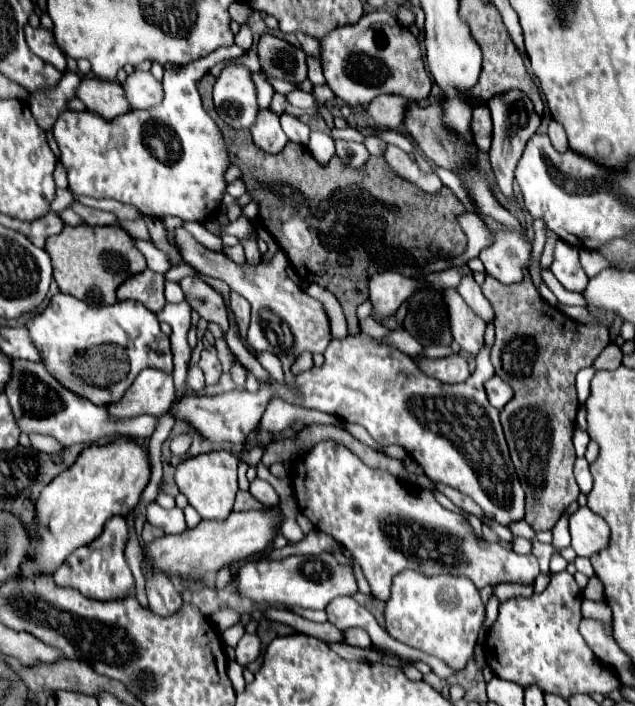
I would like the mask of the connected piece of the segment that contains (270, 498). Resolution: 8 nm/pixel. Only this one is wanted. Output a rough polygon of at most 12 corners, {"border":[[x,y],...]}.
{"border":[[254,479],[250,493],[266,507],[280,499],[268,481]]}

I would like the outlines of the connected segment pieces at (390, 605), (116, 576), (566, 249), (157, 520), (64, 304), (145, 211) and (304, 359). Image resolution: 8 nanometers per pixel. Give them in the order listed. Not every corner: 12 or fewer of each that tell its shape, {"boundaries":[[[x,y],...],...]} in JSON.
{"boundaries":[[[402,571],[392,639],[460,671],[486,607],[466,577]],[[112,517],[100,537],[56,571],[58,585],[100,601],[132,593],[124,559],[128,519]],[[556,245],[550,269],[564,289],[584,293],[588,285],[578,251]],[[146,505],[146,519],[164,533],[186,529],[182,509]],[[58,293],[28,323],[46,369],[96,405],[174,369],[136,301]],[[236,44],[164,71],[110,121],[60,113],[70,191],[204,221],[228,151],[196,83]],[[304,353],[292,365],[294,373],[314,367],[312,353]]]}

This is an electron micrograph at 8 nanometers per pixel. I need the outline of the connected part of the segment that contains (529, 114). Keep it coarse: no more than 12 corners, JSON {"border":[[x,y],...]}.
{"border":[[522,91],[492,97],[490,165],[508,201],[518,159],[540,125]]}

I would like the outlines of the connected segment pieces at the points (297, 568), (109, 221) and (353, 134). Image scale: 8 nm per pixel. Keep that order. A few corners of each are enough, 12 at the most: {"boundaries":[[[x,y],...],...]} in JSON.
{"boundaries":[[[330,553],[252,561],[238,591],[280,607],[326,609],[356,595]],[[72,203],[72,211],[91,226],[112,225],[113,213],[80,203]],[[332,129],[334,139],[364,142],[356,129]]]}

